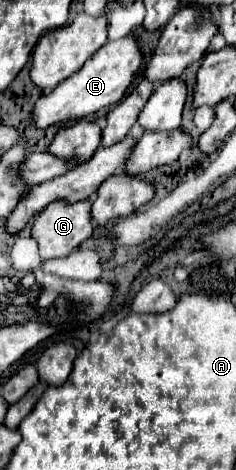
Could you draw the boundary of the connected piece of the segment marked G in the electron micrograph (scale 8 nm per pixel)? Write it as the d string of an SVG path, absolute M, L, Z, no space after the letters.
M81 200L75 204L67 202L51 202L47 210L43 210L35 220L31 228L31 238L39 244L39 256L41 260L51 258L65 258L69 256L79 244L83 244L87 238L93 236L93 224L91 224L91 204Z

